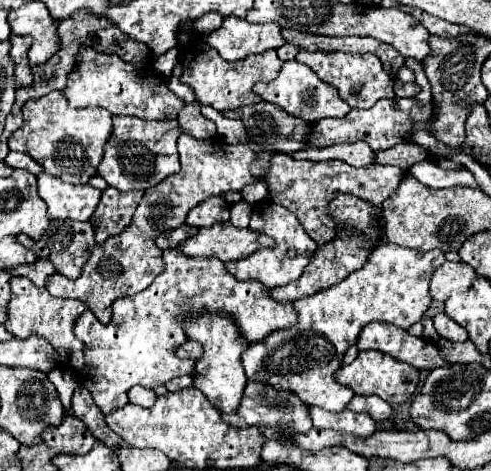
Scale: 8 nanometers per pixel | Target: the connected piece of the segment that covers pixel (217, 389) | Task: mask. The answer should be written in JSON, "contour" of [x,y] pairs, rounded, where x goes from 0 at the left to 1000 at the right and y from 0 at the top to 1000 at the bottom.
{"contour":[[[411,665],[407,673],[387,677],[375,690],[379,715],[391,724],[403,724],[411,732],[411,758],[399,766],[399,792],[395,792],[395,822],[403,822],[424,851],[452,877],[477,877],[489,860],[497,822],[501,822],[501,796],[489,771],[493,749],[505,741],[501,724],[493,724],[485,694],[468,673],[460,669],[436,669],[436,665]]]}

